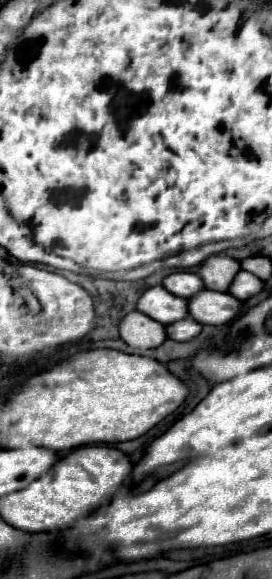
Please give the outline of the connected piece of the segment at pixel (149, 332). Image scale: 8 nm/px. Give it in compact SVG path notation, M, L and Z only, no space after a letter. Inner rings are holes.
M131 311L119 321L119 335L135 349L155 349L167 339L165 327L139 311Z

